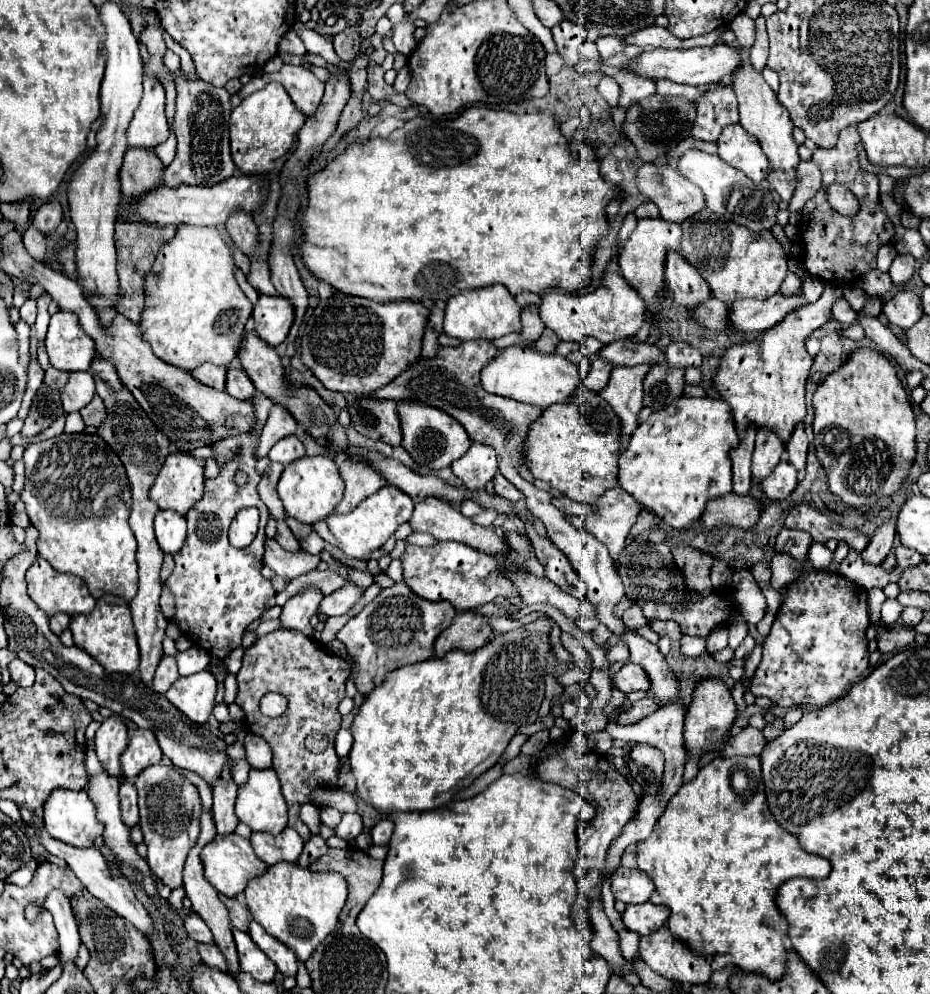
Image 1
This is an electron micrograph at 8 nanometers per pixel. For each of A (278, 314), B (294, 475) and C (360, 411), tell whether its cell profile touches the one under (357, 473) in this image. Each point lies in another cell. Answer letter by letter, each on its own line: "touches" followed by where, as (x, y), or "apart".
A: apart
B: touches (344, 488)
C: apart

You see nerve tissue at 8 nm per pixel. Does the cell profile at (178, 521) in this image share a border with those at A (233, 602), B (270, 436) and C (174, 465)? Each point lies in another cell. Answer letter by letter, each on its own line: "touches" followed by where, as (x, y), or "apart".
A: touches (185, 537)
B: apart
C: touches (173, 510)

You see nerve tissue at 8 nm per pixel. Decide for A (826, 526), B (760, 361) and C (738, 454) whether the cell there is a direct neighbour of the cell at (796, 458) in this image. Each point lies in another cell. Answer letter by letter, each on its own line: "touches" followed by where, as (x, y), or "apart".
A: apart
B: touches (793, 431)
C: apart

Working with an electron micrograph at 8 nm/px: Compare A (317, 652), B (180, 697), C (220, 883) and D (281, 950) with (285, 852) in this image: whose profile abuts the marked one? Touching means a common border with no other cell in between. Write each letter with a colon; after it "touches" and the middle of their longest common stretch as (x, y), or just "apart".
A: touches (297, 832)
B: apart
C: touches (256, 854)
D: apart

